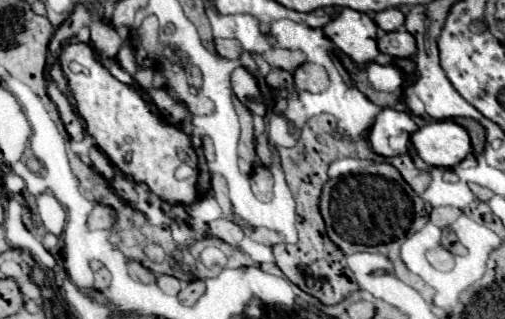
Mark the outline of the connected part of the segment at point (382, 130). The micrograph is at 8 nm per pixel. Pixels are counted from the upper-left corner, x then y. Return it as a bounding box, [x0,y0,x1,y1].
[369,109,419,157]

